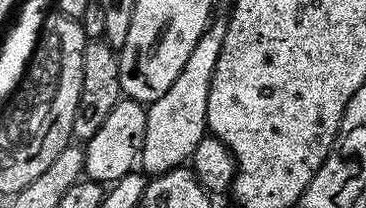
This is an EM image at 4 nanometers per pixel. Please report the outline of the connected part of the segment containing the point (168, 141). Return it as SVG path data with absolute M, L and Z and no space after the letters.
M217 16L208 23L206 31L197 40L197 46L186 59L181 74L174 79L173 86L148 105L139 163L146 175L156 176L169 169L182 167L190 159L201 138L207 134L209 86L224 44L227 21L226 17Z

